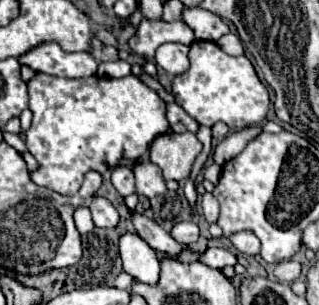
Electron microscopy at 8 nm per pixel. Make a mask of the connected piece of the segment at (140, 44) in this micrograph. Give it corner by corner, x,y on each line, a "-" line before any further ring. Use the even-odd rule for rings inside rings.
142,19
128,45
134,53
142,55
148,61
154,61
156,47
168,41
190,45
194,41
194,31
190,31
190,27
186,27
182,21
168,23
164,19

